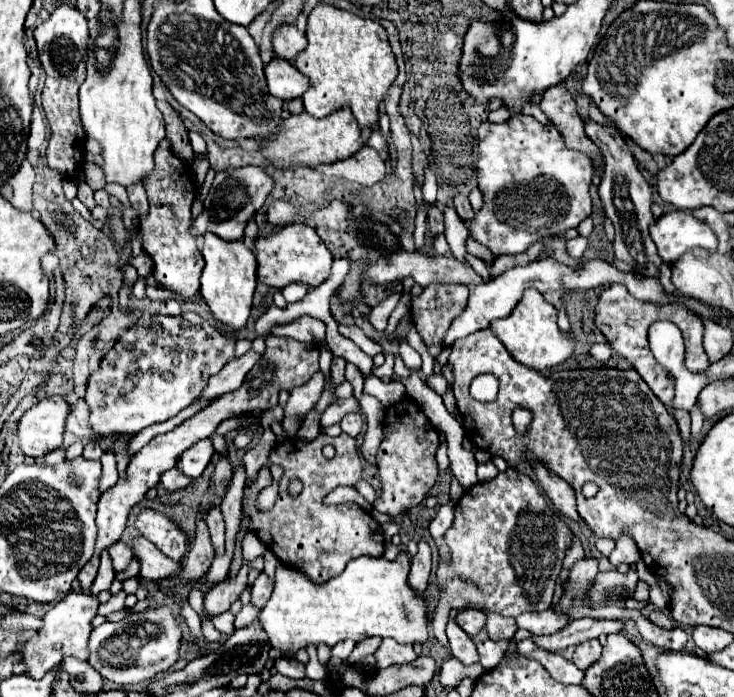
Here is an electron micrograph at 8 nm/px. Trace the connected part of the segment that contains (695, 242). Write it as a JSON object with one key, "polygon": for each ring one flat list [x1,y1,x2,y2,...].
{"polygon":[[682,210,664,214,650,226,650,236,664,262,672,264,694,248,716,252,718,238,708,224]]}

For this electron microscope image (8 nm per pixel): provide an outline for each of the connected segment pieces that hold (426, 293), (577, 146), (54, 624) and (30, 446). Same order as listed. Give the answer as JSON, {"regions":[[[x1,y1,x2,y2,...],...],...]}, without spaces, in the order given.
{"regions":[[[428,284,420,296,412,298,410,314,434,358,442,350,446,328,466,308,466,302,468,286,462,284]],[[564,84,548,88,542,96,540,108,550,118,550,122,562,132,566,146,572,150,582,150,594,156,596,170,602,166,602,156,598,146,584,134,584,122,576,112,576,102]],[[70,592,64,600,52,606,42,618,44,626,36,632,36,636,26,640,18,652,20,662,26,666,26,676,42,678,46,672,58,666,64,656,76,656,78,660,86,660,88,658,88,636,92,632,90,622,96,616,98,604,100,602,96,600,96,596]],[[50,396,26,410,18,422,18,442,26,458,42,458,62,446,68,402]]]}

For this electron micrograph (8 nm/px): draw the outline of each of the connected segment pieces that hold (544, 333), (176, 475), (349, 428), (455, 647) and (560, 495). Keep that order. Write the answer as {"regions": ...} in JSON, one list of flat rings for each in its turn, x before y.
{"regions":[[[528,290,524,292,514,312,504,320,494,320,490,328,518,362,538,372,546,372,566,362,574,354,574,348,578,344,576,336,572,332,562,332,556,320,558,320,558,310,550,302,546,302,538,290]],[[172,468,172,470,168,470,168,472,162,476,162,484,164,484,164,488,166,488,168,492,182,490,182,488,186,488,190,482,192,482,192,478,190,478,190,476,184,476,178,468]],[[346,414,344,418,342,418,342,422,340,422,340,426,342,426,342,430,346,432,346,434,350,434,350,436,358,436,360,432,362,432,362,424,364,424,364,420,362,420,362,416,360,414]],[[450,620,446,626,446,634,450,640,450,652,454,658,458,658,462,664,474,664,478,662,478,652,476,652,476,644,472,642,472,638,462,632,462,628]],[[534,464,534,474,540,482,540,486,544,488,544,492,548,494,548,498,552,500,552,504,556,506,556,510,568,518,578,522,580,516,576,512,576,496,574,496,574,488,570,488,570,484,566,484,566,480,554,476,552,472,548,472,546,466,542,464]]]}

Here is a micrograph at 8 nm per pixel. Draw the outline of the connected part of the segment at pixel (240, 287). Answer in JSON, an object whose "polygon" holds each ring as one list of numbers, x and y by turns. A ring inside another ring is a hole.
{"polygon":[[206,234,204,236,204,246,202,246,202,256,206,260,206,266,202,270,202,278,200,278,200,294,206,300,206,304,210,306,212,316,238,330,244,328,252,310,252,298,254,298,254,290,256,290,256,270,258,270,258,262,254,258,254,252,242,242,224,242,214,234]]}

